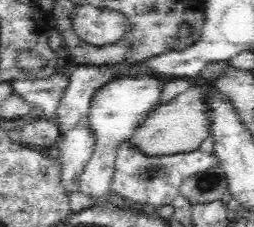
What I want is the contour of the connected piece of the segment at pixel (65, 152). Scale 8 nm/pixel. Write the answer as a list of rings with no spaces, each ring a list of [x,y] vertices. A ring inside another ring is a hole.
[[[86,122],[67,130],[66,134],[61,136],[58,148],[62,185],[71,196],[74,192],[80,192],[78,180],[94,152],[94,135],[90,123]]]

